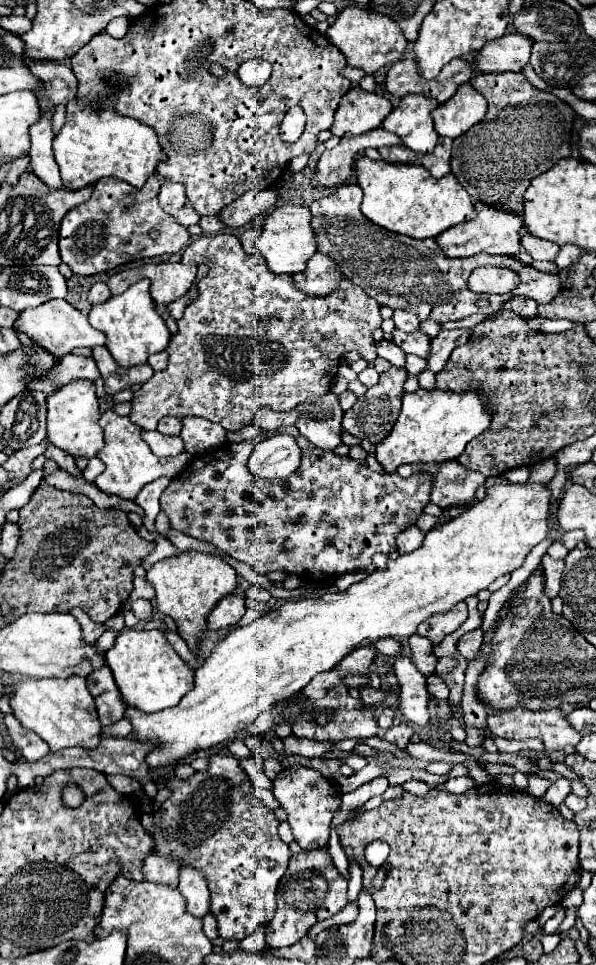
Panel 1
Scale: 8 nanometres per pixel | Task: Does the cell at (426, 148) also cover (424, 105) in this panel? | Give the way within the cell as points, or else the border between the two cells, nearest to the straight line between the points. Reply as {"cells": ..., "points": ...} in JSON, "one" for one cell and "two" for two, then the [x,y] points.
{"cells":"one","points":[[425,127]]}

